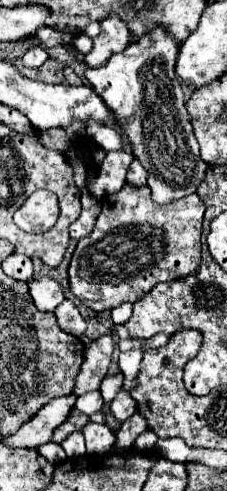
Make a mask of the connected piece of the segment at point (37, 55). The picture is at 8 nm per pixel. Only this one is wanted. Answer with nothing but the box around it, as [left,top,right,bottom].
[22,46,48,68]

